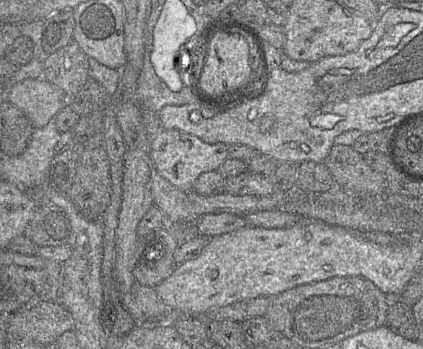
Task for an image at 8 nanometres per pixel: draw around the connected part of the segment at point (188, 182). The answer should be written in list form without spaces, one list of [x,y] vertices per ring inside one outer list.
[[[163,127],[151,141],[150,158],[154,168],[172,185],[191,191],[195,180],[203,173],[217,171],[228,158],[228,144],[210,144],[200,138],[176,129]]]

